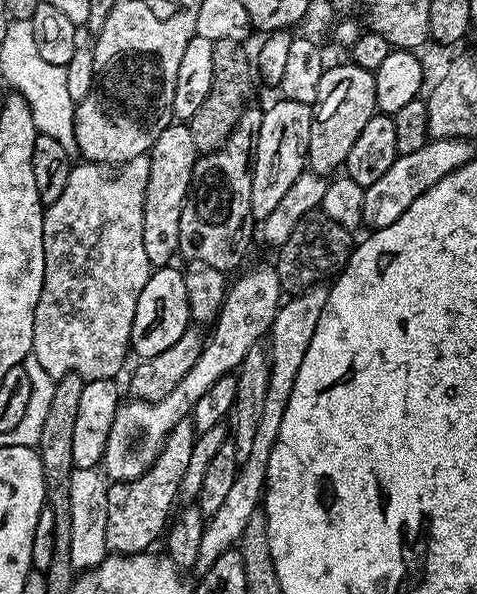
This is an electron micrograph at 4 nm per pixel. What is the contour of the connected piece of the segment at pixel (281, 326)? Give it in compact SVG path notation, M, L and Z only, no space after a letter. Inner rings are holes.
M319 284L308 288L303 294L287 297L279 305L268 335L270 375L264 412L260 415L260 424L256 427L256 436L252 439L248 460L239 465L236 484L232 484L224 504L220 504L219 510L209 515L205 523L198 553L199 567L211 566L221 554L231 549L241 538L251 516L259 513L260 503L264 498L268 456L272 456L272 448L280 432L280 420L284 420L284 408L288 408L288 400L292 396L292 384L296 384L296 372L300 372L300 364L308 353L308 344L312 344L312 336L316 333L316 324L320 324L320 312L324 312L329 291L329 285Z

